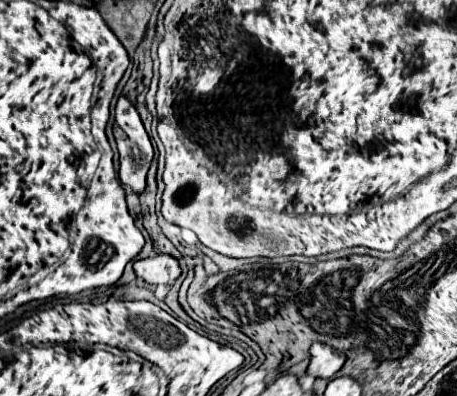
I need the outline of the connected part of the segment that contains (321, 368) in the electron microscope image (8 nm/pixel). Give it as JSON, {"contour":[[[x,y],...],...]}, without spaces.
{"contour":[[[314,343],[310,347],[310,365],[308,365],[308,375],[312,377],[322,377],[322,379],[330,379],[336,375],[336,371],[344,365],[346,355],[342,355],[342,351],[334,351],[334,347],[326,345],[326,343]]]}

